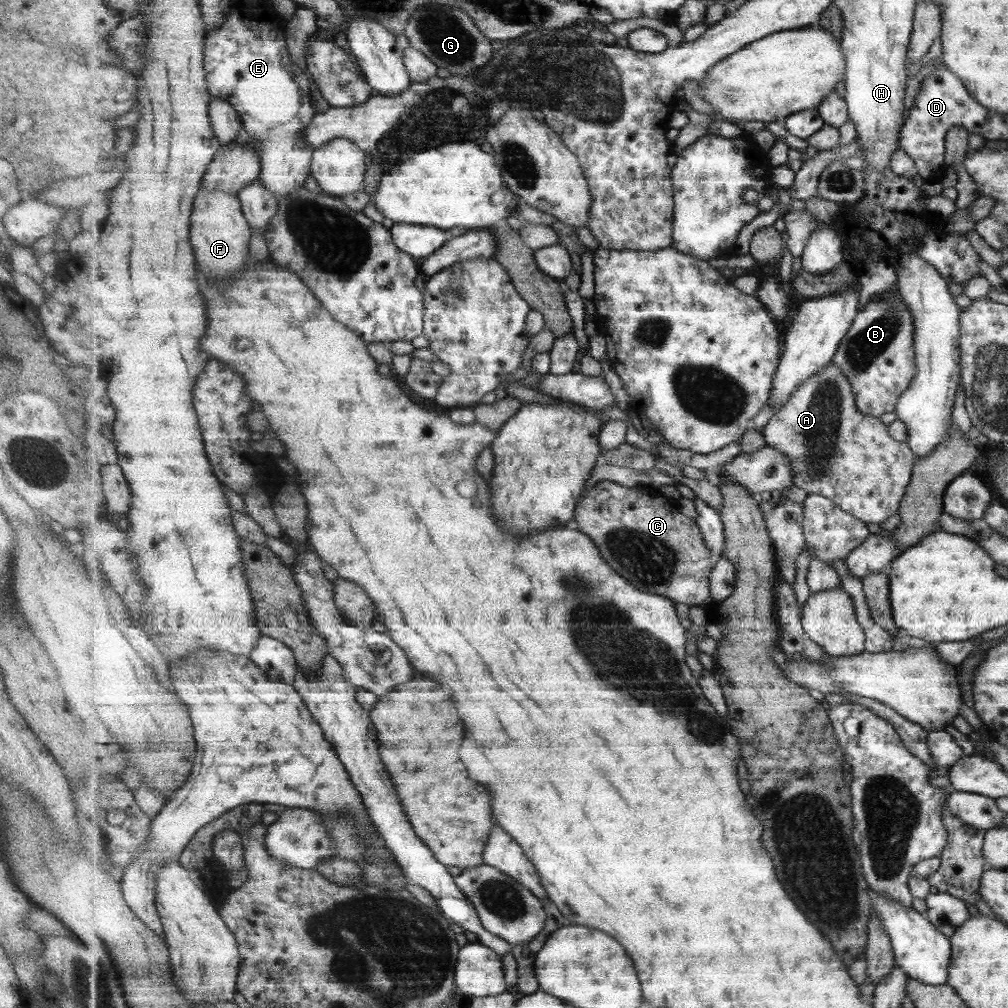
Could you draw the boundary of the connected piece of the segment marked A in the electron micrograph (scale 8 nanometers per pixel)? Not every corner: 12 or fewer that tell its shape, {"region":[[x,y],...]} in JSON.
{"region":[[835,364],[763,429],[793,484],[867,524],[897,514],[915,453]]}

